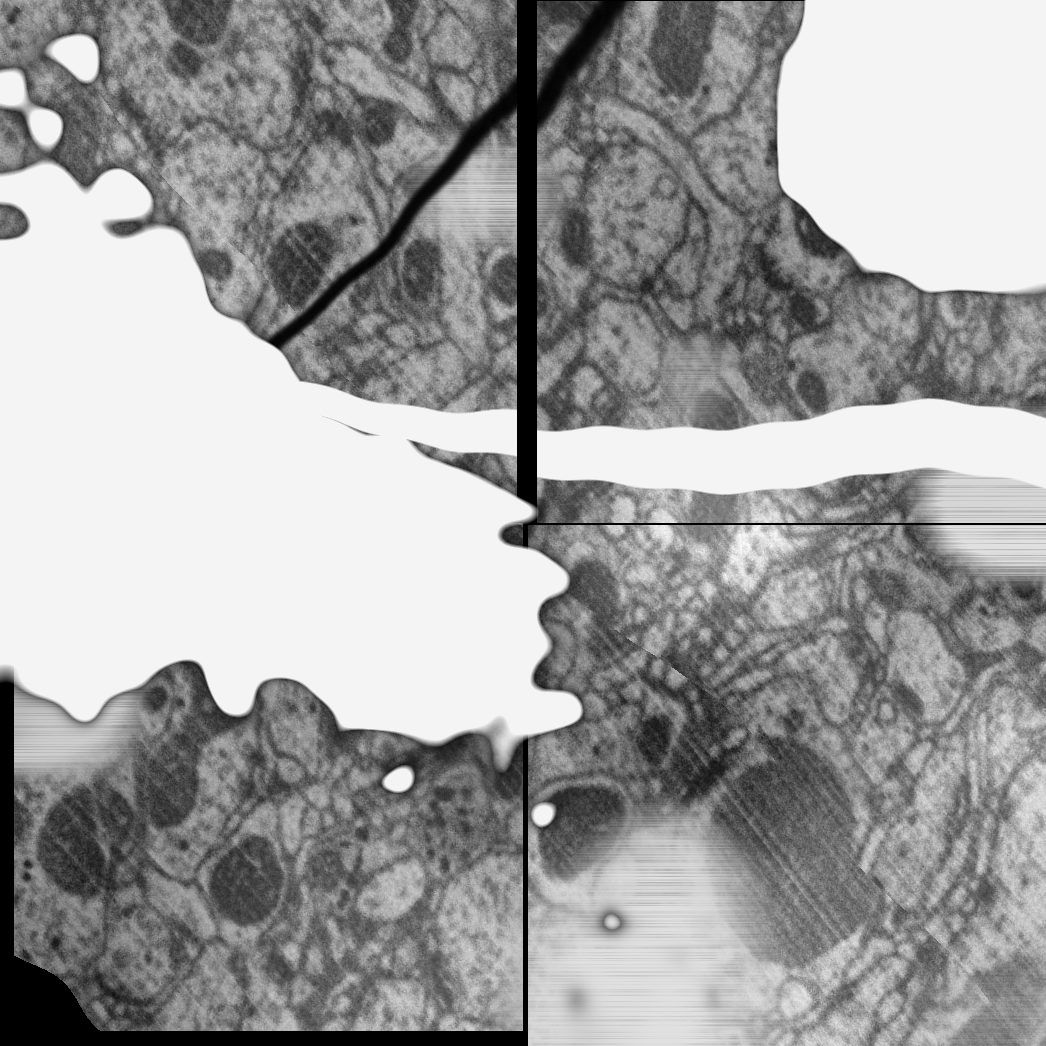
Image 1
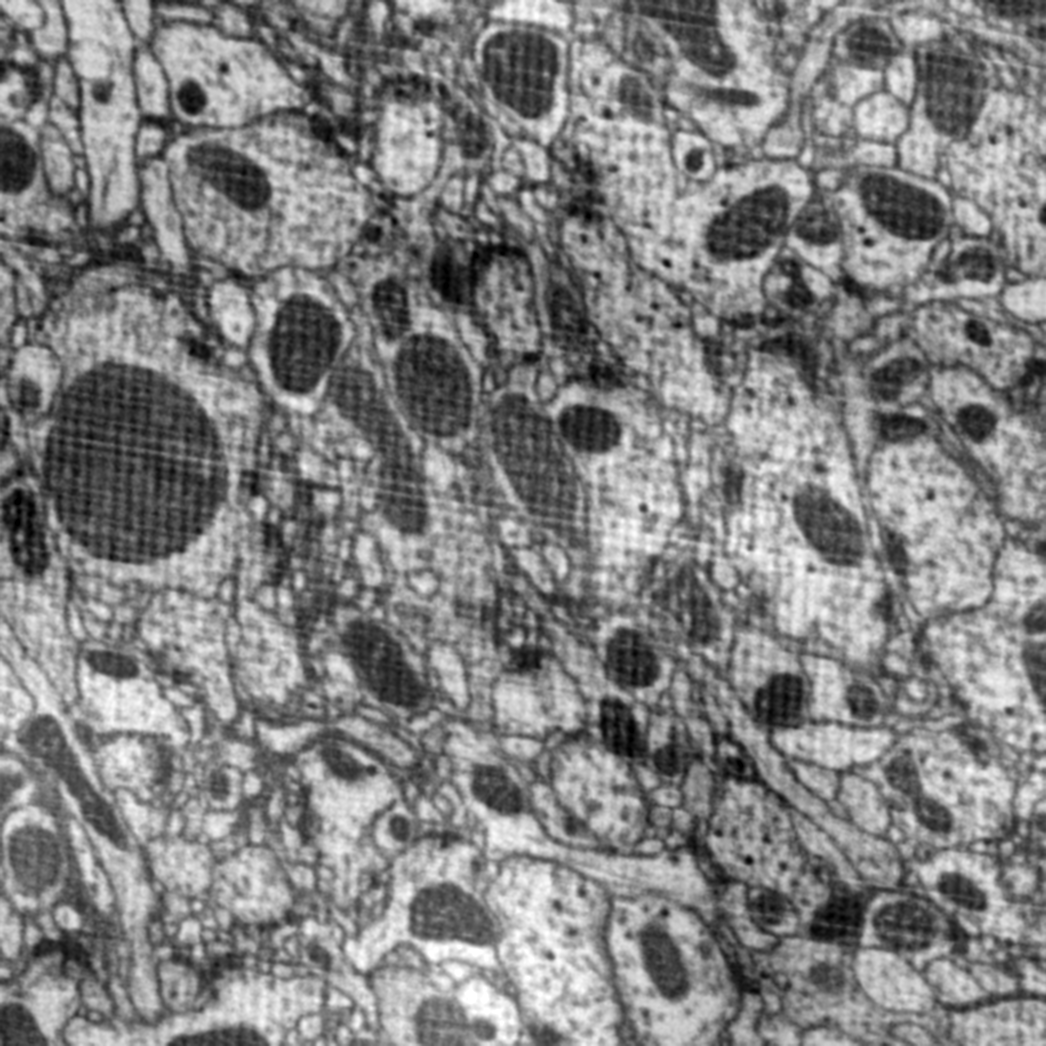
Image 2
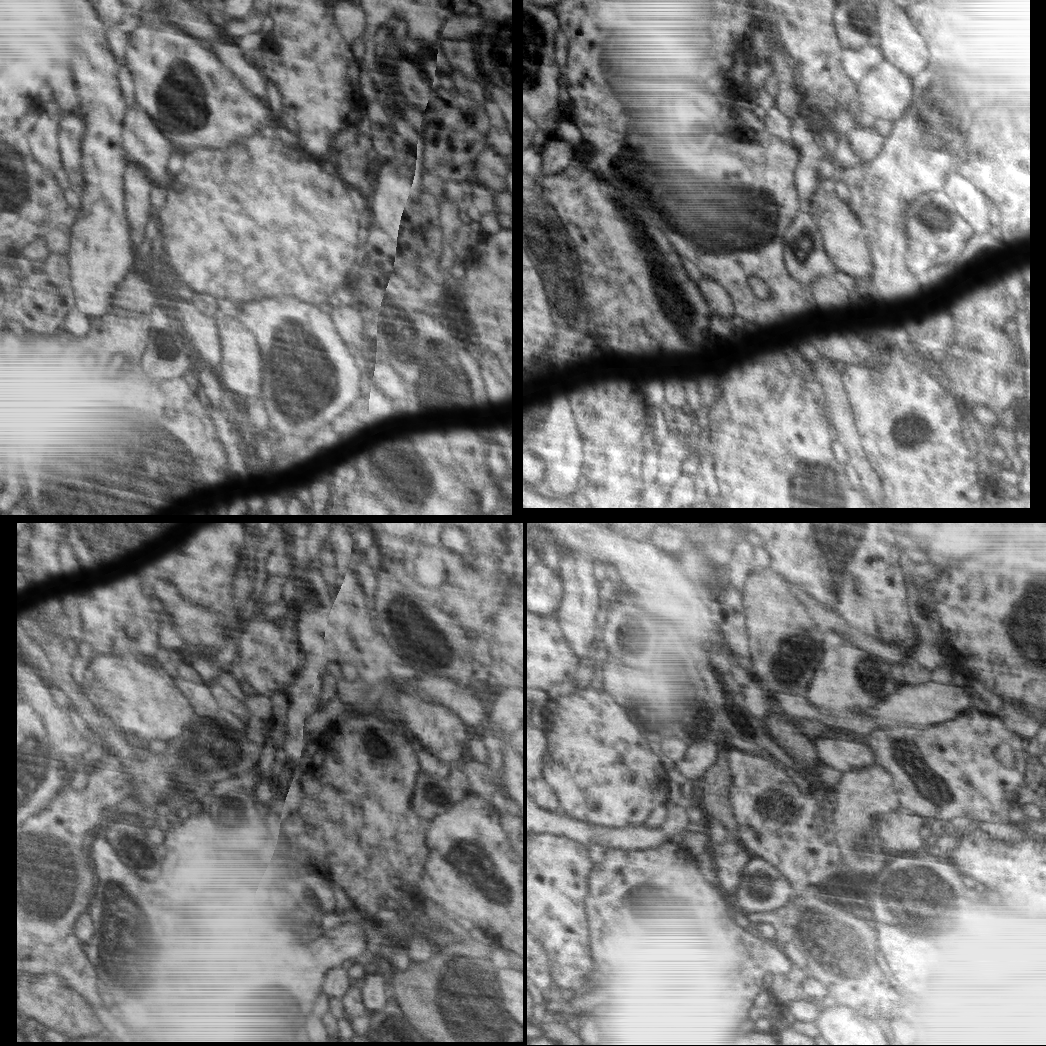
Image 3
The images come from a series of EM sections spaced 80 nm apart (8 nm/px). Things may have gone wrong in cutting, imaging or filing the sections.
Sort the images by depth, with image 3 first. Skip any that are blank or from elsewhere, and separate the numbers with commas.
3, 1, 2

